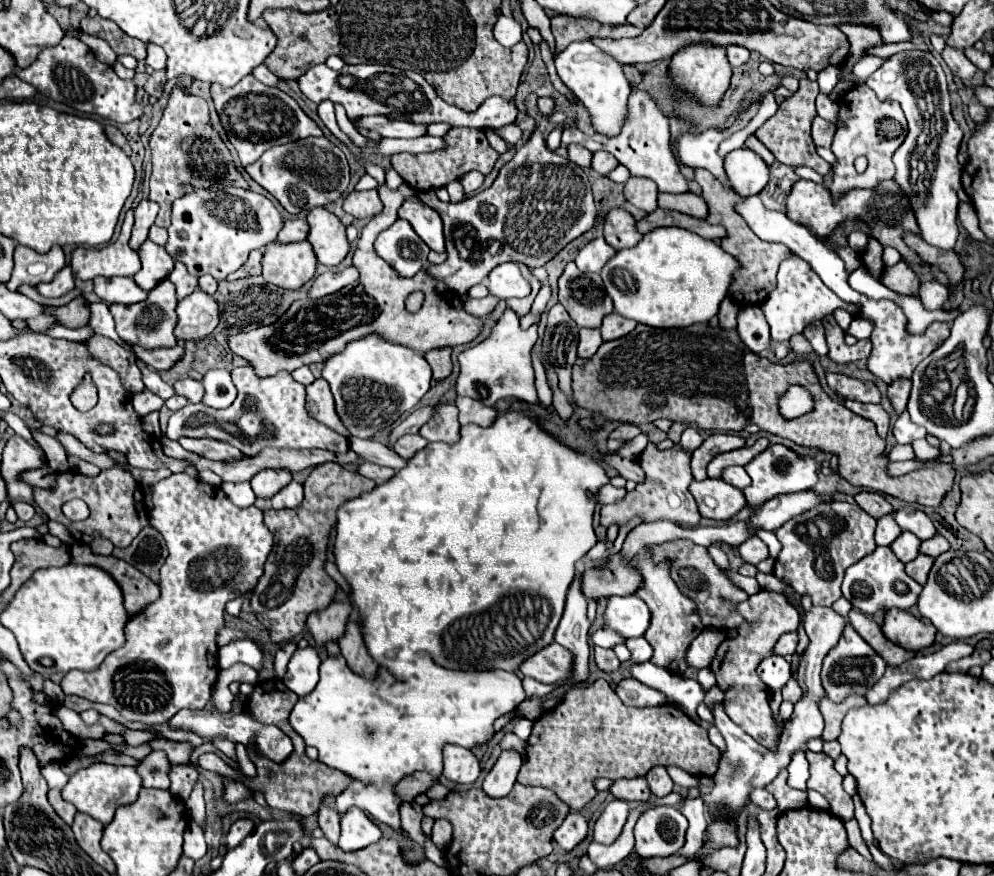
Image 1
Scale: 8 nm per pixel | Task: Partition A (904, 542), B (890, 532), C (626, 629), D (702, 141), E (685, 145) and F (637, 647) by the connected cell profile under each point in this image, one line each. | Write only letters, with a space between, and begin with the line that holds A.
A
B
C
D E
F

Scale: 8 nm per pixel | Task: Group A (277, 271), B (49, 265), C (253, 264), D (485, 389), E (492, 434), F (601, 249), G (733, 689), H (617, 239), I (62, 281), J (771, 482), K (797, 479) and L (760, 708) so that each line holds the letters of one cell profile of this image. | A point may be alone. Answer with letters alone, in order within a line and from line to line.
A
B
C
D
E
F
G L
H
I
J K

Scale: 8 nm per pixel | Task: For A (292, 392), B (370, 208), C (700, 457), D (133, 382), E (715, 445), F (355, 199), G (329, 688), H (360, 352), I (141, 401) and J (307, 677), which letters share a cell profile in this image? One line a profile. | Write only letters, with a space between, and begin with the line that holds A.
A
B F
C E
D
G
H
I
J

